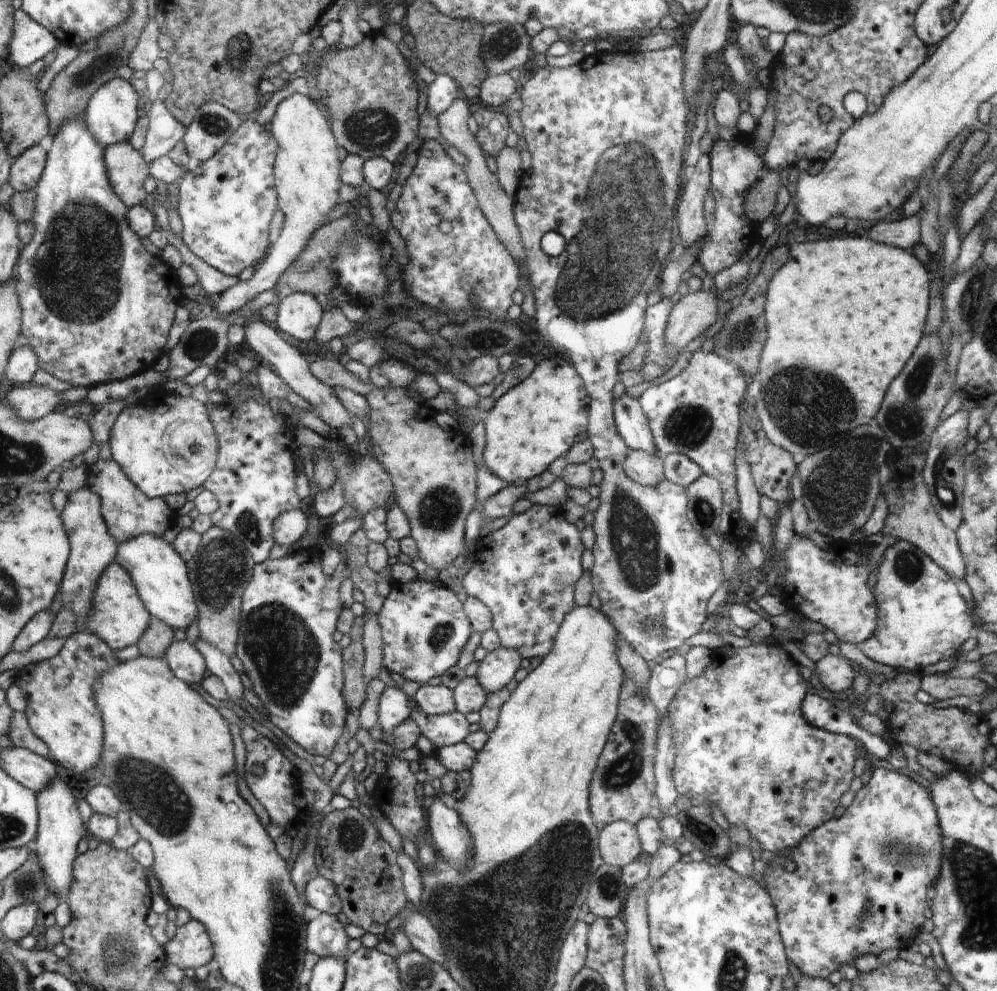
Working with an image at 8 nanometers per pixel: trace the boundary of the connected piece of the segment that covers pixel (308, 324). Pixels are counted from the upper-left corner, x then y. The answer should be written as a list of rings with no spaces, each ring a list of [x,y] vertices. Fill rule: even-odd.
[[[302,291],[285,293],[277,308],[276,328],[302,342],[314,340],[325,316],[316,296]]]

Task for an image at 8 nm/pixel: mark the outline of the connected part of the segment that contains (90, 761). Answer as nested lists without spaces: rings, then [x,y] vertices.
[[[77,630],[75,634],[67,638],[63,648],[53,658],[24,667],[16,673],[16,682],[27,700],[24,714],[32,732],[48,746],[49,756],[54,761],[68,770],[74,770],[76,774],[82,774],[88,768],[92,768],[101,757],[104,746],[103,718],[98,703],[95,701],[93,684],[105,670],[111,669],[119,662],[114,651],[103,639],[86,630]]]

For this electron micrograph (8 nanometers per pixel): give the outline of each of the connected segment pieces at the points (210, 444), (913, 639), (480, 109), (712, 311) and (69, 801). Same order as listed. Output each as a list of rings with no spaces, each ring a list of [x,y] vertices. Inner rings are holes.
[[[161,387],[152,388],[140,402],[118,415],[109,438],[112,459],[148,498],[186,494],[205,484],[204,480],[211,476],[218,462],[219,439],[210,421],[202,401],[174,395]],[[178,434],[184,434],[184,438],[188,438],[186,444],[192,448],[190,456],[184,452],[182,460],[178,456],[180,448],[172,448],[170,444],[172,436]]]
[[[906,541],[891,542],[889,547],[879,551],[885,553],[878,567],[875,603],[877,604],[877,625],[875,633],[867,641],[860,644],[861,651],[874,662],[886,664],[900,671],[916,672],[940,660],[957,658],[961,652],[962,643],[973,635],[974,624],[971,610],[964,598],[958,593],[951,576],[940,568],[930,557],[917,546]]]
[[[471,104],[469,108],[471,115],[474,116],[479,126],[476,141],[484,150],[489,163],[493,164],[493,160],[500,149],[506,146],[506,136],[512,131],[508,116],[478,104]]]
[[[715,290],[690,291],[680,297],[672,309],[664,336],[670,349],[687,352],[688,344],[714,324],[719,293]]]
[[[59,777],[52,779],[46,788],[39,790],[38,811],[39,836],[32,842],[32,849],[39,856],[45,881],[49,884],[51,893],[61,899],[74,880],[74,862],[78,858],[76,846],[83,836],[88,835],[87,827],[81,820],[81,814],[76,810],[76,802],[70,788]]]

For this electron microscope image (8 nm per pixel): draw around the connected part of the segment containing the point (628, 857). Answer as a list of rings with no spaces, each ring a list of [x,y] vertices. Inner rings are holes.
[[[614,821],[600,831],[600,854],[604,864],[621,869],[641,856],[643,845],[637,829],[628,821]]]

